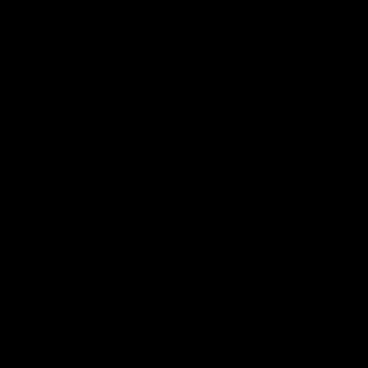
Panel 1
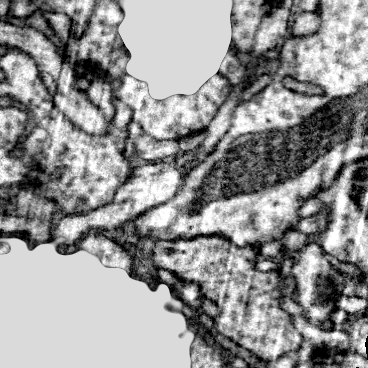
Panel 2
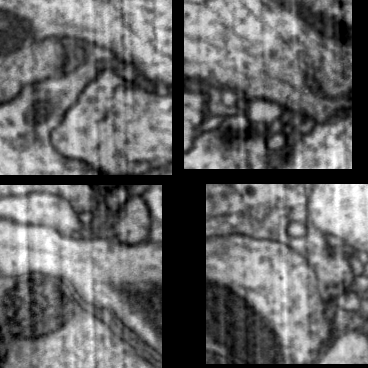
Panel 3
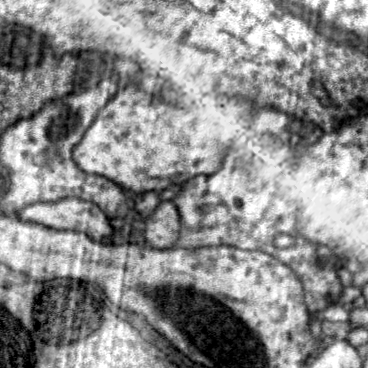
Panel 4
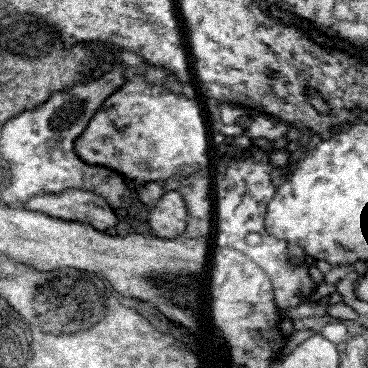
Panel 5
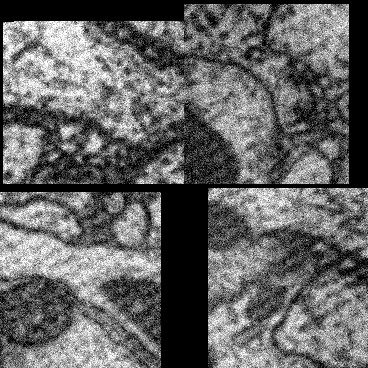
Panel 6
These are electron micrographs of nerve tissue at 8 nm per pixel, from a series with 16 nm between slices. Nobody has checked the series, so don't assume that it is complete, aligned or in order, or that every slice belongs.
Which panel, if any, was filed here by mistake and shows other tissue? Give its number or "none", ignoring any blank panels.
2

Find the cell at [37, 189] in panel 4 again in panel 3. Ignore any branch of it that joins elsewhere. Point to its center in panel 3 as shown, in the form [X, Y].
[16, 136]

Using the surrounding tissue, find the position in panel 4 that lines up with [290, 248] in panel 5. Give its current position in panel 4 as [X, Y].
[322, 249]

